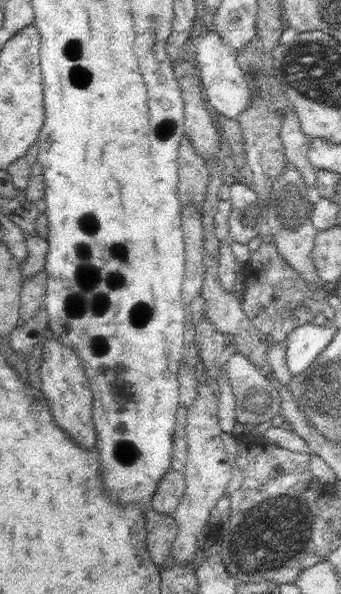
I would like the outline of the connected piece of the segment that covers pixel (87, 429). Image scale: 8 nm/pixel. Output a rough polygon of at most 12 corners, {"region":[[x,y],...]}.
{"region":[[42,339],[40,385],[56,425],[94,447],[92,393],[78,355]]}

